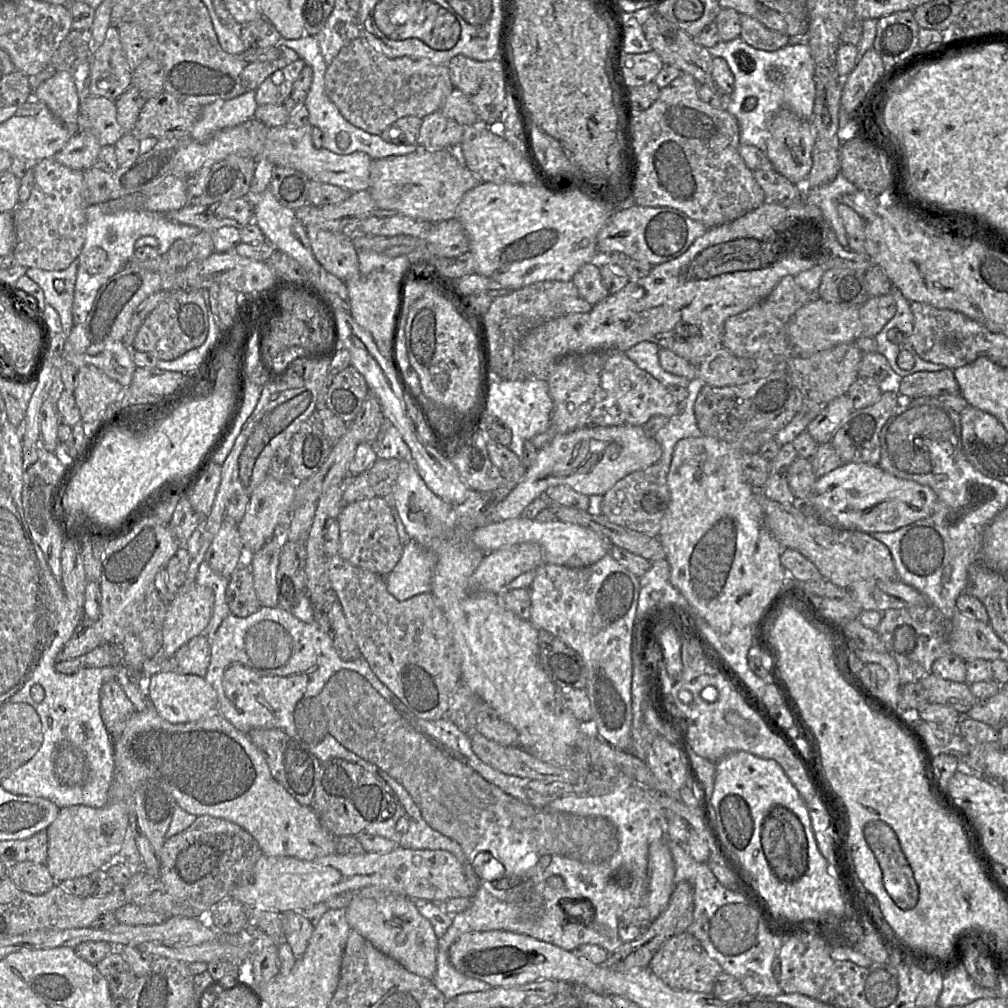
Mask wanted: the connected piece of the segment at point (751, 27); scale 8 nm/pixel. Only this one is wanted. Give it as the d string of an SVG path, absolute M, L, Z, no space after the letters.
M745 14L740 15L740 38L747 44L763 51L776 51L789 42L789 37L781 32L771 30L760 21Z

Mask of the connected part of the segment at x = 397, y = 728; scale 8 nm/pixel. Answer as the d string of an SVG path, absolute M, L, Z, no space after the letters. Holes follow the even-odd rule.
M260 607L258 611L247 617L238 617L230 613L221 622L211 639L201 633L179 648L176 651L176 658L178 661L178 671L176 672L204 677L216 690L218 695L219 713L239 731L248 734L254 728L280 729L291 738L304 744L305 747L321 762L333 758L340 758L362 766L365 770L373 773L375 776L378 776L378 770L393 776L408 790L413 798L413 802L419 808L419 811L428 826L456 841L461 846L464 854L472 856L471 862L473 869L480 878L495 884L501 879L509 880L507 888L499 889L495 885L497 890L505 891L507 892L507 895L509 895L507 901L503 901L485 890L481 886L481 881L479 879L479 886L470 899L470 906L463 912L454 915L451 926L447 929L445 934L439 938L436 971L431 980L447 1000L464 993L487 991L492 987L486 982L461 974L450 963L449 948L465 933L504 930L525 934L540 941L554 944L568 951L576 950L581 945L594 944L602 947L609 954L614 953L623 944L618 935L619 920L623 913L628 909L645 906L645 897L647 896L649 887L649 848L653 842L663 840L661 821L657 819L658 801L652 797L651 793L653 792L650 788L625 775L618 768L591 768L589 772L585 774L583 781L577 782L575 789L569 791L569 796L561 796L560 798L553 799L548 802L545 807L534 807L511 797L495 785L487 782L464 762L434 746L419 730L411 726L409 723L409 714L411 712L399 698L377 678L365 659L359 658L352 661L343 660L338 655L332 639L325 634L316 623L305 623L295 617L290 611L281 607ZM572 902L581 902L582 910L589 913L589 916L582 917L574 915L569 909L569 904Z

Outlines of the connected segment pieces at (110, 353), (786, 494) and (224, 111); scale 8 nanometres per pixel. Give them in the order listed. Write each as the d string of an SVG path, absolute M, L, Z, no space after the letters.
M122 341L107 345L98 355L67 355L64 347L63 362L70 362L77 369L85 365L93 365L123 387L131 385L133 373L136 369L132 360L132 350Z
M792 443L780 446L776 457L770 461L769 477L762 489L764 496L784 504L798 503L787 480L788 469L797 457Z
M255 90L229 100L217 100L201 109L187 140L204 142L216 133L254 118L258 104Z

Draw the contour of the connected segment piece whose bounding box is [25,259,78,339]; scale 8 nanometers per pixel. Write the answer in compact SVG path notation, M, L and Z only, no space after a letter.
M74 260L68 268L59 271L47 271L28 268L26 276L37 283L44 292L44 300L59 314L62 333L67 339L73 327L72 305L78 270L78 260Z

